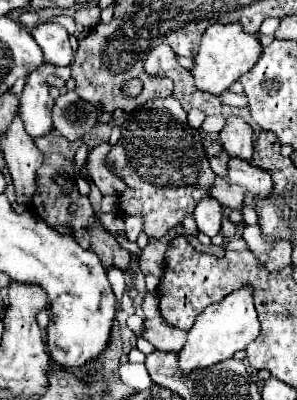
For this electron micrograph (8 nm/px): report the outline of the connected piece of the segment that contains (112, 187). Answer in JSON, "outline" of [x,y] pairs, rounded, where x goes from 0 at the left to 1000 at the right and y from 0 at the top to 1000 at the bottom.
{"outline":[[[350,355],[310,373],[293,395],[296,438],[347,490],[401,488],[424,473],[418,455],[380,438],[354,413],[350,400],[370,373],[367,355]]]}

